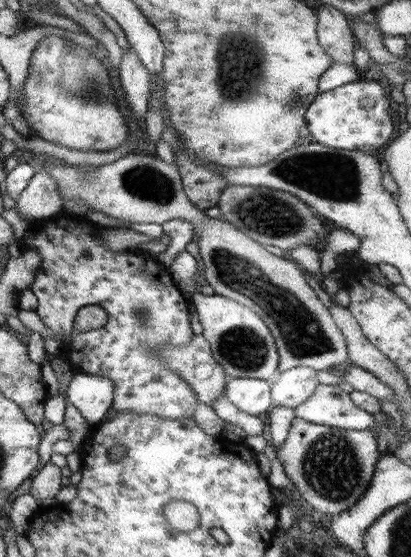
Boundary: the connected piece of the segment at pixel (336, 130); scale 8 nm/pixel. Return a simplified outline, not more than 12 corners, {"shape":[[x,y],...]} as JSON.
{"shape":[[383,82],[318,93],[313,141],[371,152],[394,132]]}

